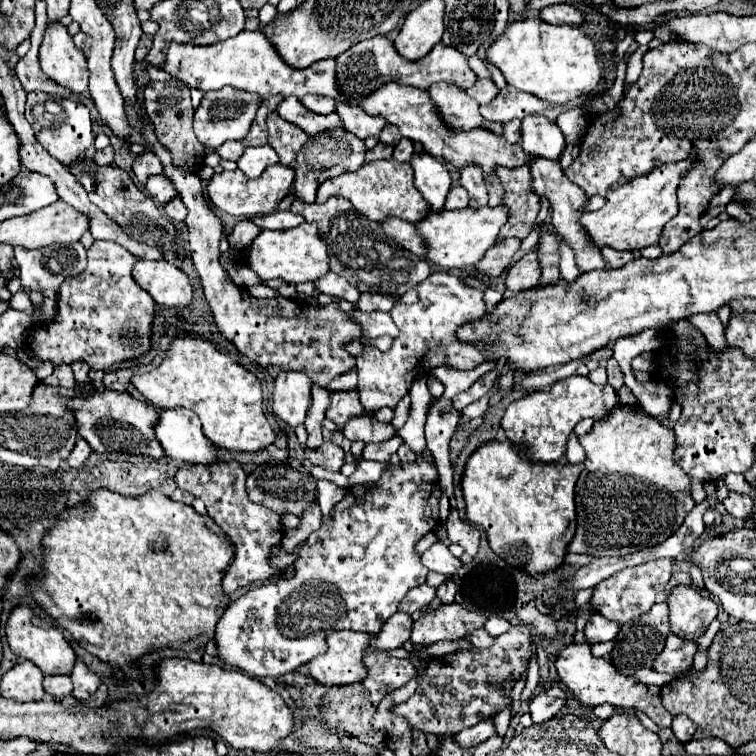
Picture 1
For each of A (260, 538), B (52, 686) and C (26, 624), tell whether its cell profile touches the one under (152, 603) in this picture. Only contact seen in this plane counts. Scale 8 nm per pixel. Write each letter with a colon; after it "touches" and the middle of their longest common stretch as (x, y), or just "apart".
A: touches (232, 551)
B: apart
C: touches (60, 629)

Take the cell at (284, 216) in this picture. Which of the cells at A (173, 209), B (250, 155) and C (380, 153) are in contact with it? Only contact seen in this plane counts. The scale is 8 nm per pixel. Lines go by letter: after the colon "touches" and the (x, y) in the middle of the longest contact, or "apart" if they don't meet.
A: apart
B: apart
C: apart

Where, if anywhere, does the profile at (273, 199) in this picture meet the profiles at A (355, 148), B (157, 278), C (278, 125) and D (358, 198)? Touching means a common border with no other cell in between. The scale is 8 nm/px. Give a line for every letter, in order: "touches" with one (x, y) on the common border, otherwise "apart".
A: touches (294, 178)
B: apart
C: touches (285, 165)
D: apart

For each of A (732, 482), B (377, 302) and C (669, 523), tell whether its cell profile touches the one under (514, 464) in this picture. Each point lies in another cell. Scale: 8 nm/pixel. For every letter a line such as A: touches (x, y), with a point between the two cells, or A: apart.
A: apart
B: apart
C: touches (575, 508)

